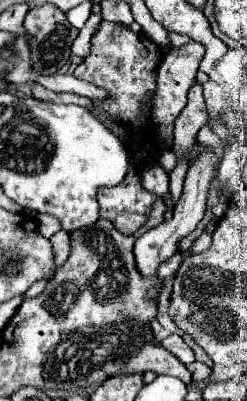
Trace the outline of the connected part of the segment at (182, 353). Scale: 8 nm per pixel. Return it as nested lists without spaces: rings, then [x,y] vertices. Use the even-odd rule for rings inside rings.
[[[168,335],[166,339],[160,341],[160,347],[164,347],[166,351],[170,351],[174,357],[178,357],[184,365],[192,363],[194,361],[194,353],[192,349],[182,341],[180,335]]]

